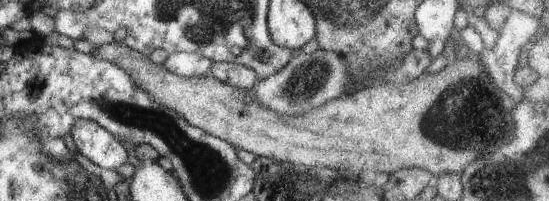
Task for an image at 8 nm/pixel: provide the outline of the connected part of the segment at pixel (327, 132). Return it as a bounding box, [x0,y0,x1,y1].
[93,42,515,176]

